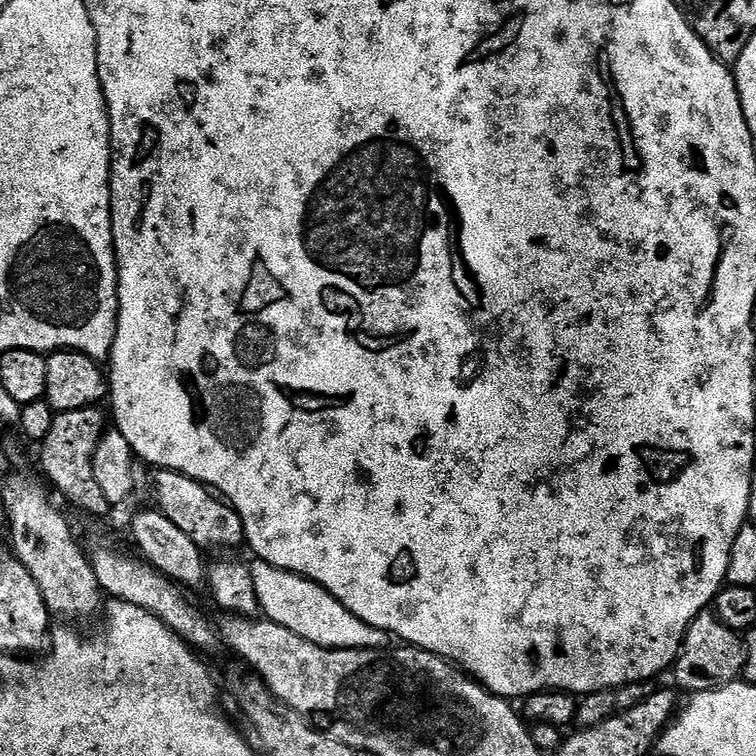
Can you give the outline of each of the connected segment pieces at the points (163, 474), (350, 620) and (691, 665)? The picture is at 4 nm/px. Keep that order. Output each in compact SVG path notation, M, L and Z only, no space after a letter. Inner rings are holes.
M161 468L151 474L152 496L156 499L155 511L170 518L170 522L174 522L178 530L183 530L194 541L194 546L209 550L208 548L236 548L245 543L242 518L238 518L231 504L219 495L180 472L171 472L169 468Z
M256 560L251 569L254 590L258 592L258 602L263 615L278 626L294 630L294 634L314 642L320 648L383 649L389 643L390 637L387 632L378 630L362 622L362 618L350 614L350 610L346 610L342 602L338 602L313 580L307 580L305 576L295 576L292 572L284 572L281 568L270 566L265 560Z
M705 610L690 622L688 633L684 635L684 645L680 647L680 656L676 659L677 689L685 688L685 693L710 692L722 684L730 684L741 679L746 654L741 633L730 630L716 616L715 611Z

